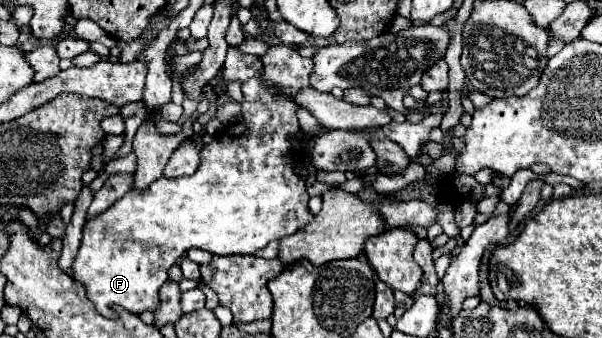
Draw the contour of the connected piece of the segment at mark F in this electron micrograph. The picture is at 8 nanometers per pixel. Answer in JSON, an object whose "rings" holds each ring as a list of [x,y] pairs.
{"rings":[[[273,45],[267,49],[265,55],[261,55],[261,63],[265,67],[265,75],[269,75],[269,79],[273,79],[273,83],[277,83],[285,95],[269,95],[265,91],[265,87],[261,87],[261,83],[257,83],[257,79],[249,79],[245,83],[241,83],[241,91],[243,91],[243,121],[233,125],[233,127],[227,127],[223,129],[221,135],[217,135],[209,145],[203,147],[201,151],[201,167],[195,175],[189,175],[189,177],[177,177],[177,179],[169,179],[169,177],[159,177],[157,181],[153,181],[147,189],[133,189],[129,191],[127,195],[123,195],[117,203],[113,203],[109,209],[105,209],[103,213],[91,217],[85,227],[83,227],[83,239],[81,239],[81,247],[79,247],[79,253],[73,261],[73,281],[77,281],[79,285],[85,287],[85,293],[89,295],[89,301],[95,305],[97,311],[101,311],[101,315],[105,317],[113,317],[113,311],[111,311],[111,305],[119,305],[123,309],[127,309],[129,313],[143,313],[143,311],[155,311],[157,309],[157,293],[159,293],[159,287],[167,281],[167,271],[171,269],[171,265],[175,265],[181,257],[185,257],[185,253],[193,247],[197,249],[203,249],[203,251],[209,251],[213,255],[255,255],[259,249],[263,249],[269,241],[273,239],[283,239],[287,235],[293,235],[295,231],[299,231],[301,227],[305,227],[307,219],[311,219],[311,211],[307,207],[307,201],[309,201],[309,193],[307,193],[307,187],[305,187],[305,181],[293,171],[293,165],[295,165],[295,155],[293,153],[293,143],[289,139],[289,133],[295,133],[299,131],[299,123],[297,123],[297,115],[295,111],[299,109],[293,99],[289,95],[293,95],[293,91],[299,91],[301,87],[307,87],[309,85],[309,71],[311,71],[311,59],[303,59],[301,55],[297,55],[291,47],[287,45]]]}

